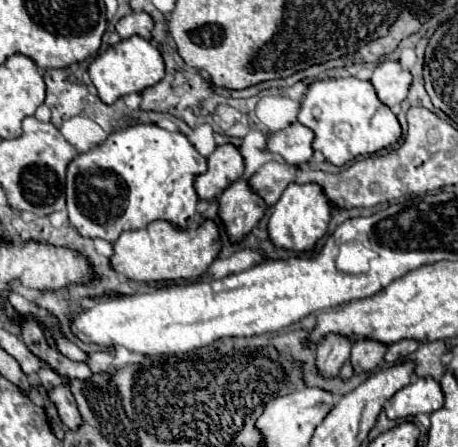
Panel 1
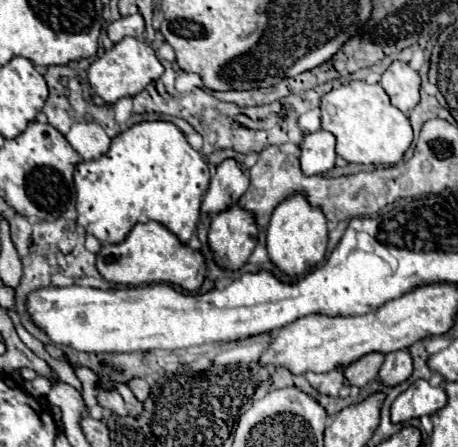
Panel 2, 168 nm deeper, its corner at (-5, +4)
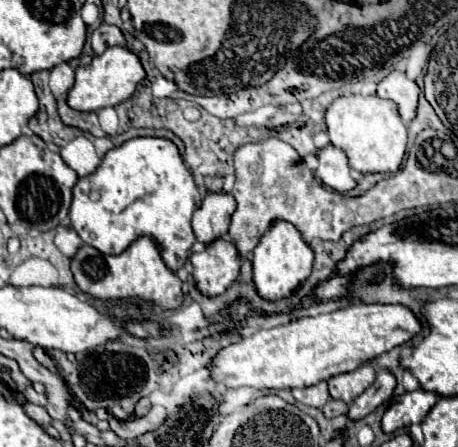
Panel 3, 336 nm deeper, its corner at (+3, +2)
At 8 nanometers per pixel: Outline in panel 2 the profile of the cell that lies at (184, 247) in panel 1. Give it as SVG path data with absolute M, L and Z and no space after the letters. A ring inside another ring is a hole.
M156 221L134 225L122 243L102 245L96 259L96 267L110 283L124 285L170 283L180 285L186 291L196 291L206 277L206 261L202 251L190 249L174 233L170 233L164 225Z

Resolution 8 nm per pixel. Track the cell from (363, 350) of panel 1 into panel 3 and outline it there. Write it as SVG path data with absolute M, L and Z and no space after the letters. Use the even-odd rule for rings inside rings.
M370 363L360 365L356 371L334 375L328 379L330 387L330 399L340 399L344 403L350 403L360 393L364 393L376 379L376 371Z

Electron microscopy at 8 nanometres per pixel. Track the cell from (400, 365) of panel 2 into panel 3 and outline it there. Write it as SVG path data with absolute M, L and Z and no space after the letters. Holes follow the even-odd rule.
M380 369L376 375L376 381L372 383L372 387L368 387L348 409L348 419L358 421L362 417L366 417L368 413L372 413L376 407L380 407L384 401L390 399L392 391L396 387L396 379L390 371Z

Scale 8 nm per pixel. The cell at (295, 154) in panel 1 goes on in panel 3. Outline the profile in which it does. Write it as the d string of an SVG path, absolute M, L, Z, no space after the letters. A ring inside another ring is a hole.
M328 145L318 151L318 163L320 165L316 169L316 177L332 189L336 189L338 193L348 193L358 185L358 181L350 175L352 169L348 157L334 145Z

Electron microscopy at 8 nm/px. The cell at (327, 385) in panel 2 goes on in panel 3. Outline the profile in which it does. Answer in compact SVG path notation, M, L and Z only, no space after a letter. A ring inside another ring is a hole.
M326 381L318 383L318 385L312 385L312 387L304 387L304 389L292 389L292 395L294 395L296 401L300 401L304 405L318 407L318 409L322 409L324 403L330 399Z

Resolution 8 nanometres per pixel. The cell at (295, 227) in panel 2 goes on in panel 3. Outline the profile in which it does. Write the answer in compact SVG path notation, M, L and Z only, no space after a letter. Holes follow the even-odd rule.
M276 223L264 237L262 241L258 243L258 247L254 249L254 255L252 255L252 281L254 281L254 287L258 291L258 295L266 301L278 301L278 299L284 299L284 297L290 297L310 275L312 271L312 261L314 261L314 253L310 249L308 243L302 241L300 233L290 225L290 223Z

